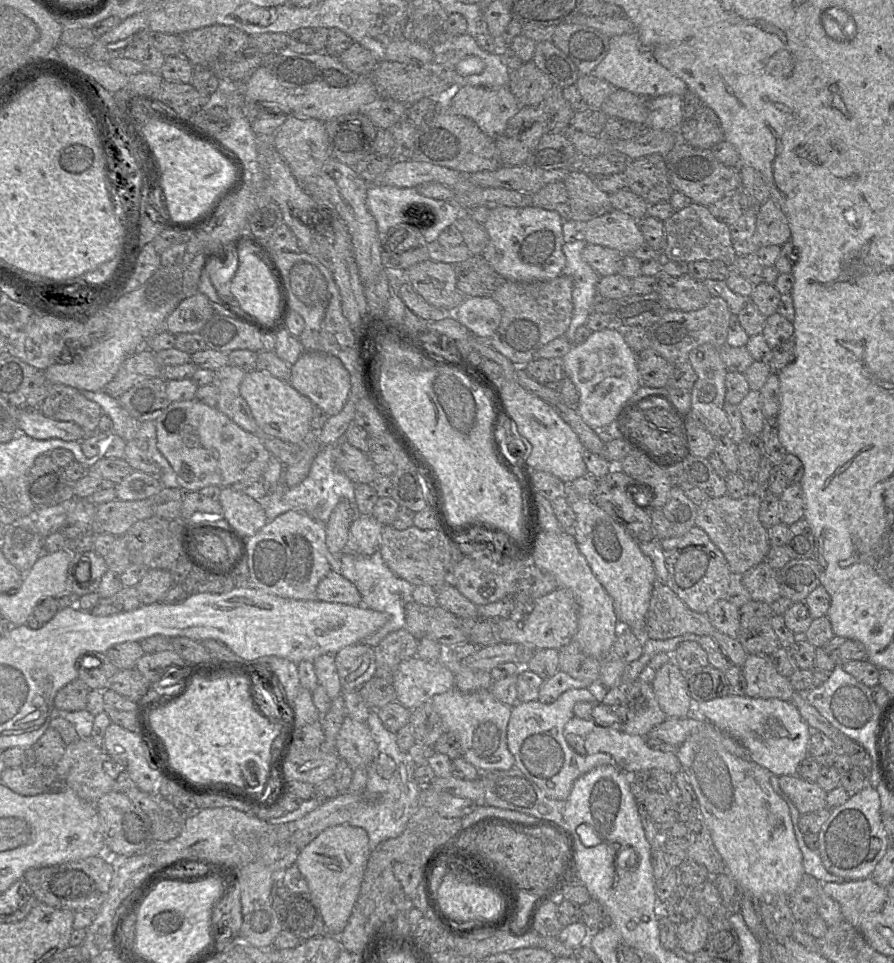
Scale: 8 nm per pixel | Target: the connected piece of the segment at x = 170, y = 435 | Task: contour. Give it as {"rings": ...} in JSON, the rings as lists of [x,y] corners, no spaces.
{"rings":[[[196,399],[171,402],[155,420],[155,426],[157,448],[171,465],[176,484],[185,492],[262,480],[271,457],[261,440],[260,431],[259,434],[247,432],[217,408]]]}

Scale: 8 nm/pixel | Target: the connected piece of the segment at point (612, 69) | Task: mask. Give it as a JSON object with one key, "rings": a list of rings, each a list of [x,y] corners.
{"rings":[[[637,32],[610,37],[609,50],[592,74],[610,82],[615,88],[627,90],[640,96],[683,96],[688,90],[684,81],[671,74],[656,61],[651,52],[643,48]]]}

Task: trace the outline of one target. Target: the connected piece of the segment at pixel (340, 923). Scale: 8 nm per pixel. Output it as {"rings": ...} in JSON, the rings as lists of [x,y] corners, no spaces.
{"rings":[[[349,824],[322,831],[298,854],[295,866],[305,878],[327,933],[338,936],[344,930],[358,898],[370,848],[367,832]]]}

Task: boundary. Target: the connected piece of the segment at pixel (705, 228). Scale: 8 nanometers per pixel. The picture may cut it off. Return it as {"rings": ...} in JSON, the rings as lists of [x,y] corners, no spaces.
{"rings":[[[692,203],[678,210],[664,221],[666,247],[662,251],[664,260],[694,262],[723,261],[733,269],[737,254],[733,247],[730,226],[716,218],[707,206]]]}

